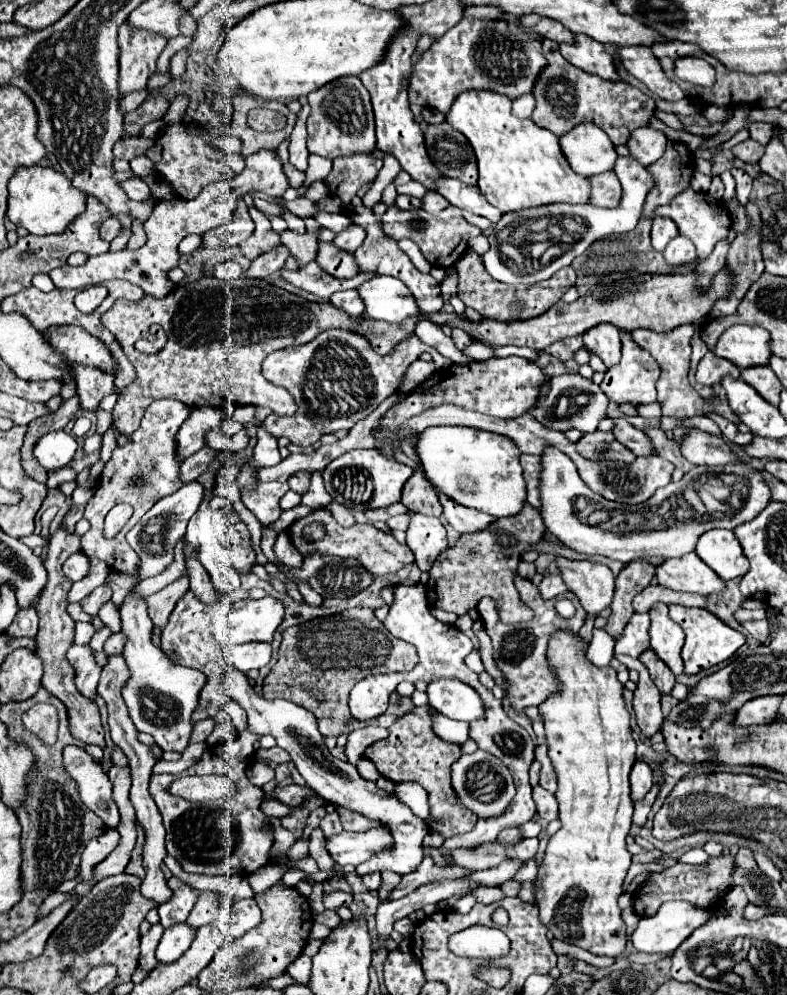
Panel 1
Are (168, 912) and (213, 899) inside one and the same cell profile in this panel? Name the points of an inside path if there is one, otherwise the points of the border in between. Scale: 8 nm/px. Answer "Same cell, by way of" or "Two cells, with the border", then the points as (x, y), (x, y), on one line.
Two cells, with the border (186, 923), (187, 918), (191, 913), (191, 910), (195, 907), (195, 904), (197, 903), (198, 892)

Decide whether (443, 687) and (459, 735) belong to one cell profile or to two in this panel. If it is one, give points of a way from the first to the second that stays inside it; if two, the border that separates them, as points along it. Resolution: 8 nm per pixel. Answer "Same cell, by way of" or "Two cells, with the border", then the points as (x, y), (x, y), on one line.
Two cells, with the border (431, 709), (441, 712), (447, 718), (468, 723)

